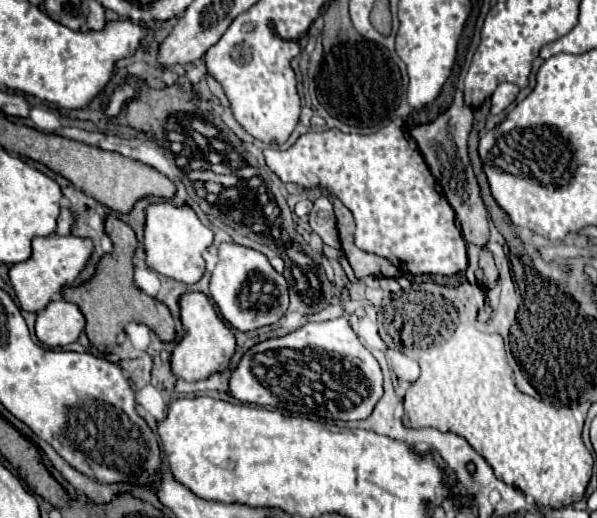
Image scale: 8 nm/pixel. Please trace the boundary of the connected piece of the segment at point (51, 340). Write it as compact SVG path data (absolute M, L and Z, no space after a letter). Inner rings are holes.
M55 297L43 311L37 313L35 335L45 347L63 347L77 341L85 327L85 317L77 305Z

